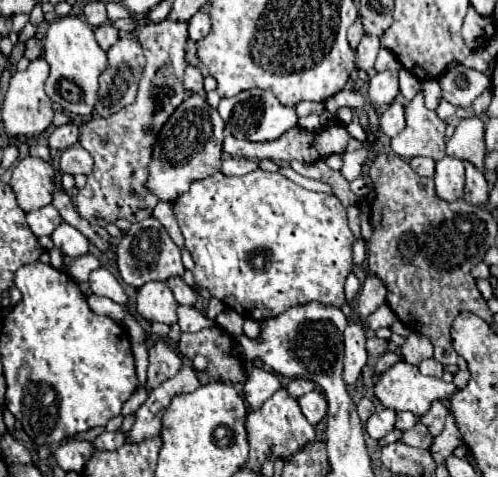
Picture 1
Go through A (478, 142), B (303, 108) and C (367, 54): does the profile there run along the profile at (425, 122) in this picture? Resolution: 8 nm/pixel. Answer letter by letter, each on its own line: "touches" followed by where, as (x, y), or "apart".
A: touches (445, 147)
B: apart
C: apart

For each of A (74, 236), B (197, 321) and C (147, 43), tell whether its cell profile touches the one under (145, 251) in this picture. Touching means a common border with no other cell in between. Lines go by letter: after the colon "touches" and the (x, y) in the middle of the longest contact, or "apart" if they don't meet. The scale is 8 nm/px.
A: apart
B: apart
C: touches (142, 219)

